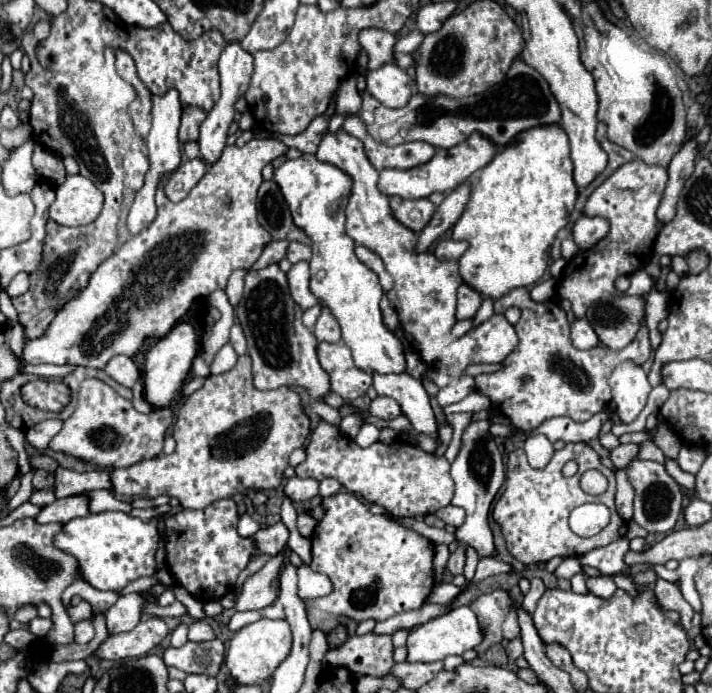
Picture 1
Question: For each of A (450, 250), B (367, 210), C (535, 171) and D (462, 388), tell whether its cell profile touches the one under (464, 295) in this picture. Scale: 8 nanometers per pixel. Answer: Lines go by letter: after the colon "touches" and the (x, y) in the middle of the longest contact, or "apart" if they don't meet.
A: apart
B: touches (456, 301)
C: touches (474, 289)
D: apart

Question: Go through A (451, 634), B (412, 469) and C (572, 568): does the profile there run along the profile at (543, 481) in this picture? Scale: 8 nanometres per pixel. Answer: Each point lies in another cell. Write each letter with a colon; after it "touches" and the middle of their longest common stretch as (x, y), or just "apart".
A: apart
B: apart
C: touches (571, 557)

